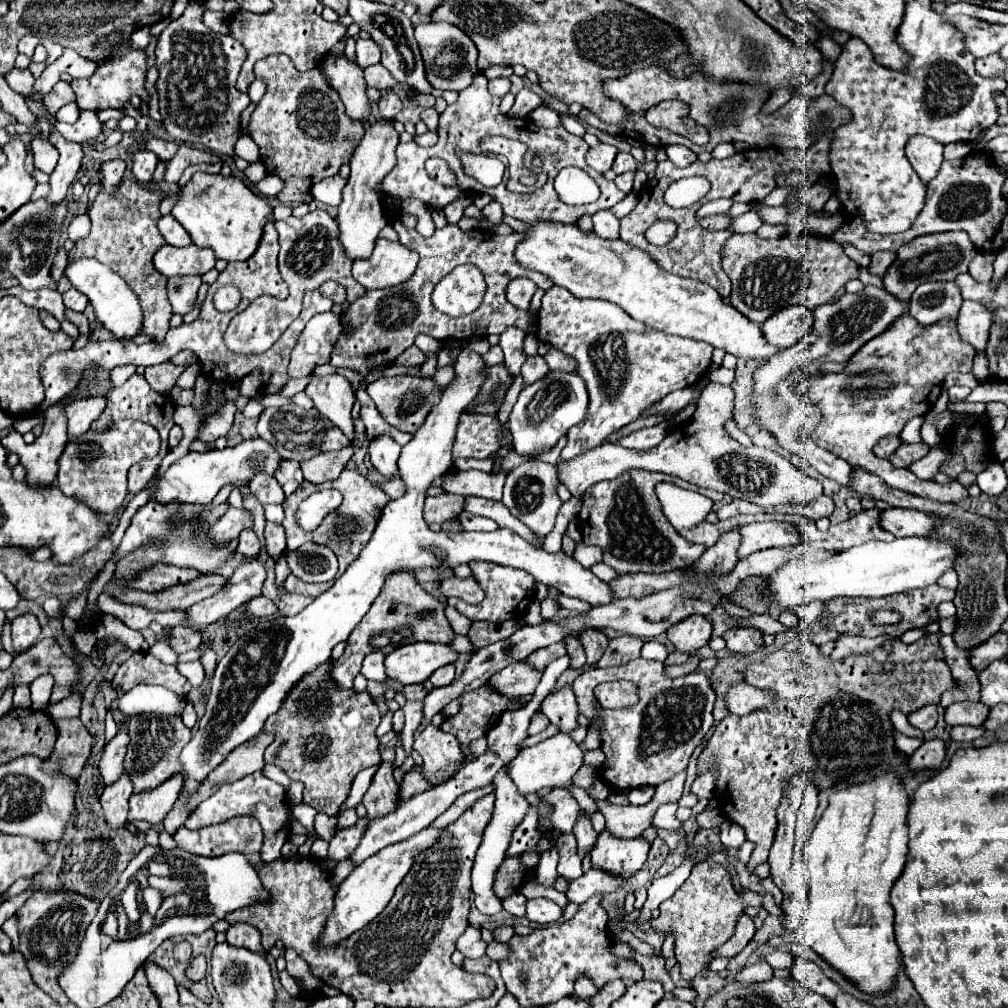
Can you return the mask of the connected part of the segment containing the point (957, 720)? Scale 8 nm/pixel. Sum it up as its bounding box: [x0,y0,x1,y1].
[945,702,989,726]

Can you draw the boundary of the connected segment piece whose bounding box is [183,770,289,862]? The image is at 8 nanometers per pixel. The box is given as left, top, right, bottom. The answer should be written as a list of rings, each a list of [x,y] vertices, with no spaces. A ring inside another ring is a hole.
[[[261,770],[253,772],[237,782],[223,784],[213,796],[209,796],[205,802],[201,802],[193,814],[183,824],[189,830],[199,830],[205,826],[213,826],[215,822],[225,822],[235,816],[253,816],[259,820],[263,832],[265,832],[265,850],[261,850],[261,858],[265,862],[281,858],[281,846],[289,838],[289,826],[287,826],[287,806],[285,806],[285,790],[281,784],[269,780]]]

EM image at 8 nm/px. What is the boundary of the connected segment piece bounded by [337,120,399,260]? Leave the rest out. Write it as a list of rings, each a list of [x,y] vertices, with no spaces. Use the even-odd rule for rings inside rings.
[[[391,120],[377,122],[365,130],[361,144],[357,146],[351,158],[351,176],[347,180],[347,186],[343,188],[343,200],[339,204],[339,214],[337,214],[337,224],[341,232],[339,236],[351,260],[369,258],[379,232],[389,224],[387,214],[381,206],[381,194],[377,192],[377,186],[387,176],[387,172],[395,166],[397,144],[399,144],[399,134],[393,130]]]

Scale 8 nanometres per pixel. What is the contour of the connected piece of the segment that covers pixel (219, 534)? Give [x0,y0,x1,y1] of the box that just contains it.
[209,506,253,546]

